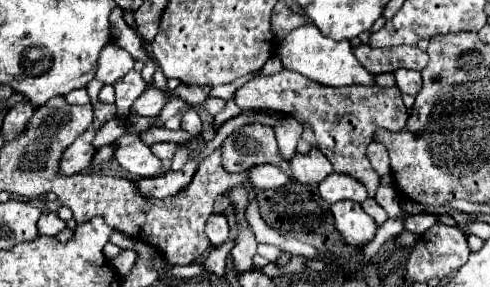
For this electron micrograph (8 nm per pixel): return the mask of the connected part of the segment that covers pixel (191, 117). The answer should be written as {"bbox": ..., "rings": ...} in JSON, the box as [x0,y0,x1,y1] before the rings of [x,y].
{"bbox":[181,111,203,135],"rings":[[[187,111],[185,115],[183,115],[183,121],[181,121],[181,129],[185,129],[185,131],[189,131],[189,133],[193,133],[193,135],[197,135],[197,133],[201,133],[201,129],[203,129],[203,125],[201,125],[201,119],[199,119],[199,113],[197,111]]]}

